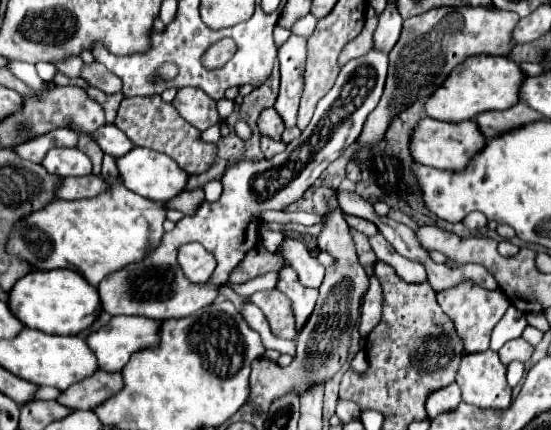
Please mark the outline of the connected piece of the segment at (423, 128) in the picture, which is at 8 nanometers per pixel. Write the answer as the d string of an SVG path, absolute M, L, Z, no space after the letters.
M421 117L415 125L415 129L413 129L409 149L411 149L413 161L417 161L421 165L459 171L459 169L465 169L467 161L471 161L471 157L479 149L483 149L485 141L487 139L481 135L475 121L449 123L449 121L437 121L437 119L431 119L431 117Z

